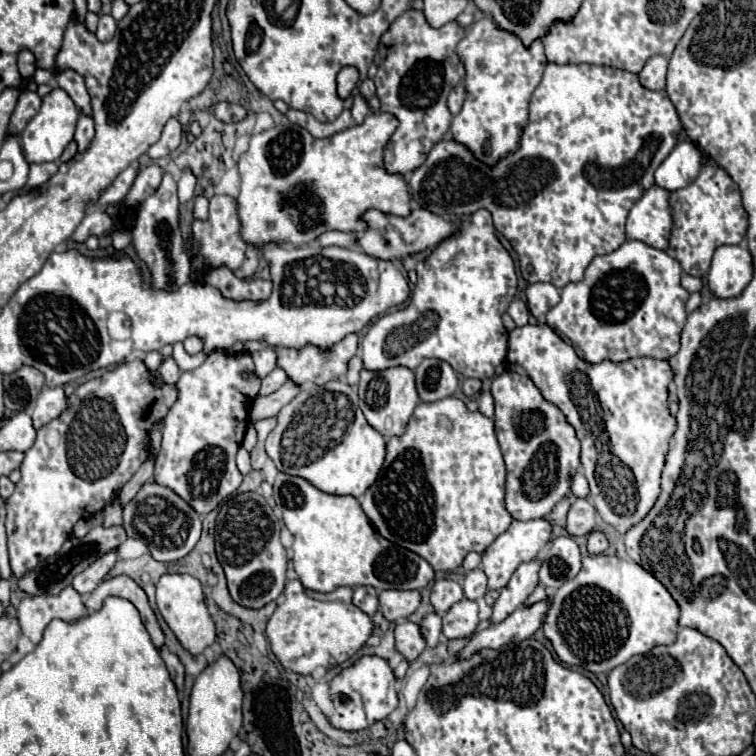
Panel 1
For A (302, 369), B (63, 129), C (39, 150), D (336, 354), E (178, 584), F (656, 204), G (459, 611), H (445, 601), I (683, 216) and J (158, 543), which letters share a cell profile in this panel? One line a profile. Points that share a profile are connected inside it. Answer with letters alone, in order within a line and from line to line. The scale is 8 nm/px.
A D
B C
E
F
G
H
I
J

